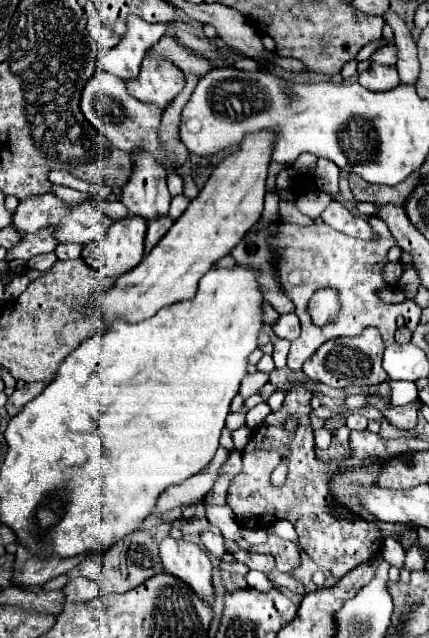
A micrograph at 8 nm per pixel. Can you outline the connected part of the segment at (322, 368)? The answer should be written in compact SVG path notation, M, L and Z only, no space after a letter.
M366 328L356 338L336 338L322 344L322 348L318 348L318 352L302 366L302 370L310 380L328 384L332 388L372 386L388 380L382 368L382 352L384 352L384 344L380 332L374 328Z

